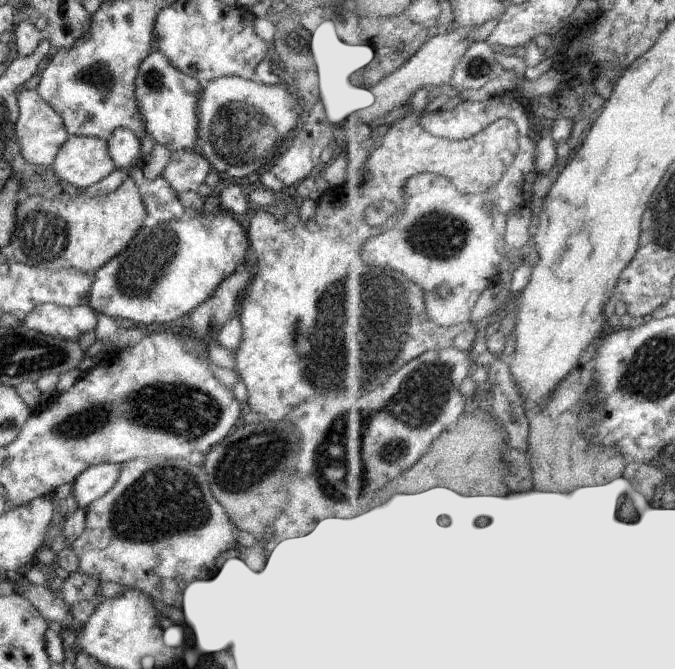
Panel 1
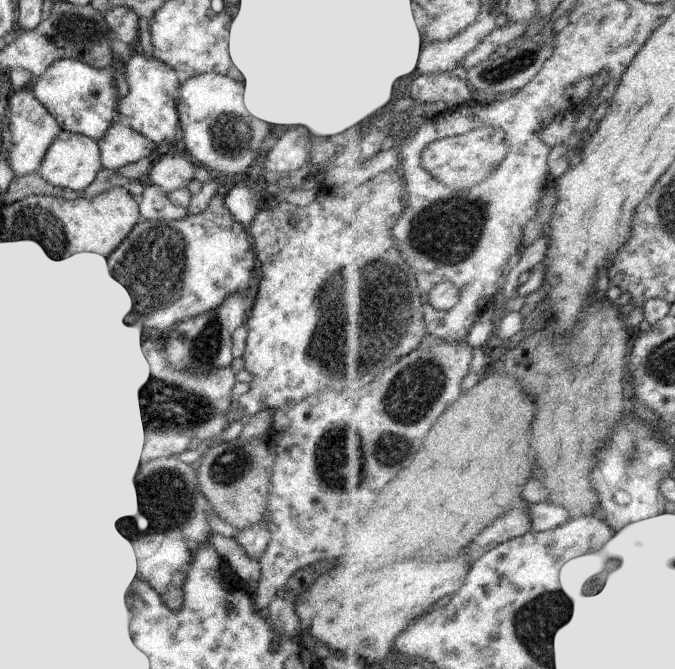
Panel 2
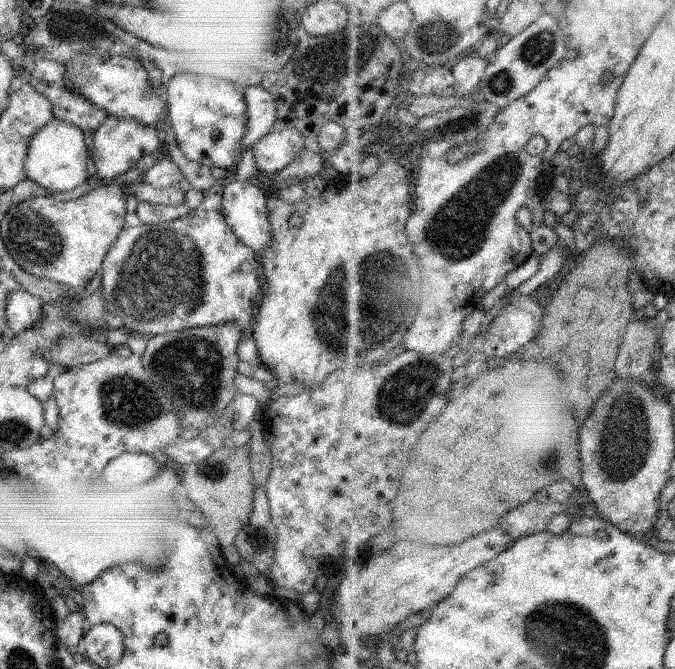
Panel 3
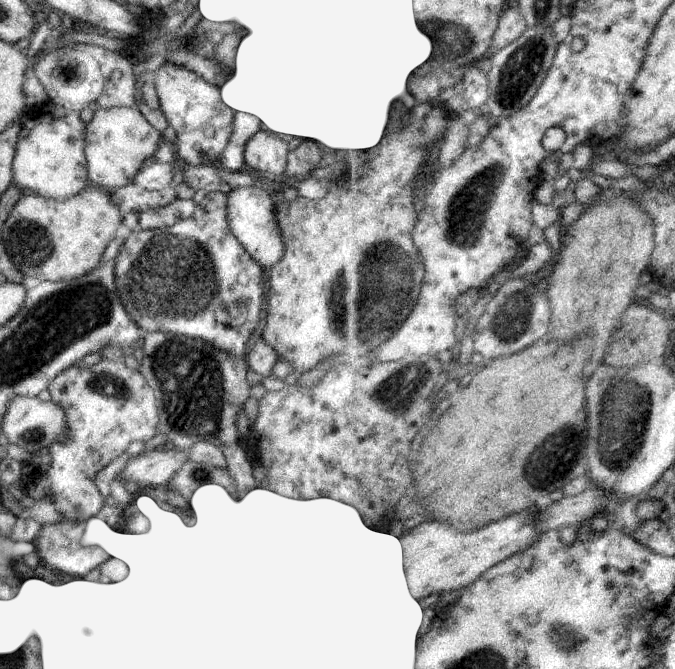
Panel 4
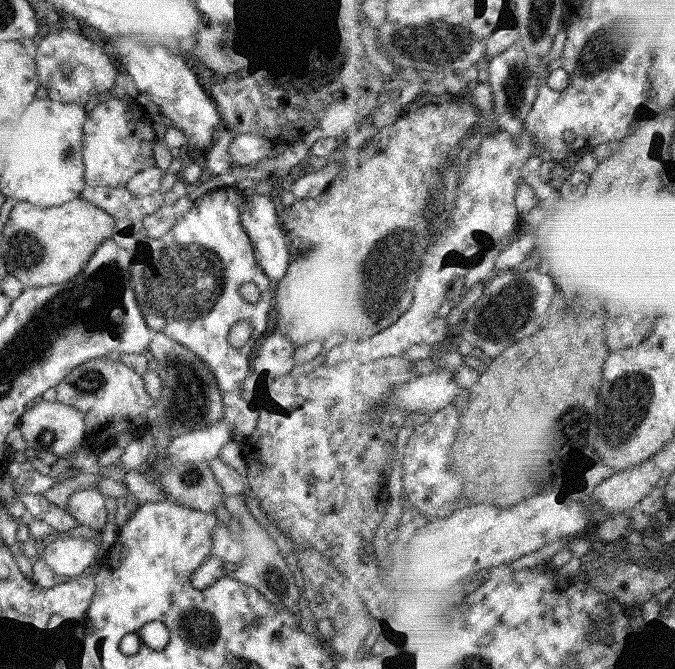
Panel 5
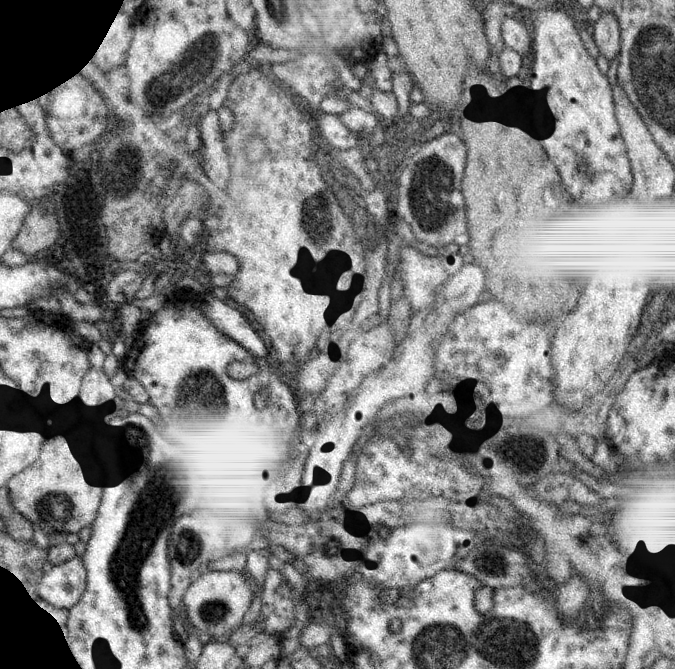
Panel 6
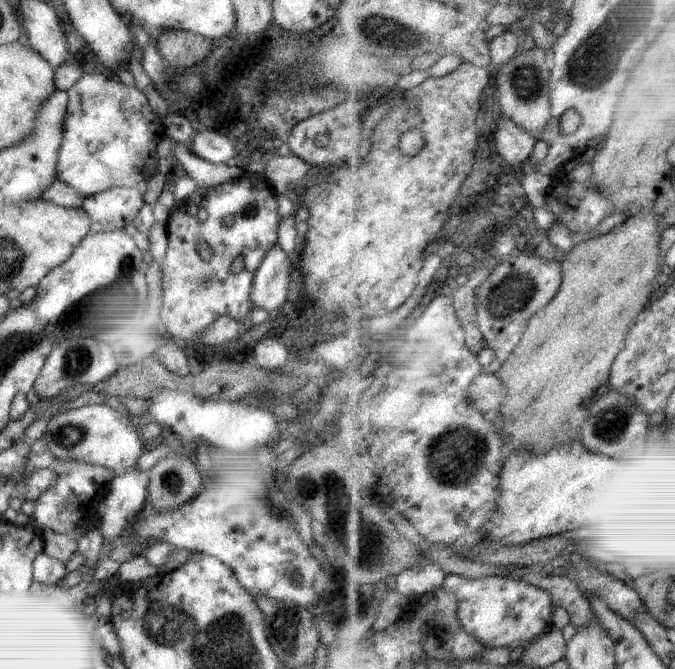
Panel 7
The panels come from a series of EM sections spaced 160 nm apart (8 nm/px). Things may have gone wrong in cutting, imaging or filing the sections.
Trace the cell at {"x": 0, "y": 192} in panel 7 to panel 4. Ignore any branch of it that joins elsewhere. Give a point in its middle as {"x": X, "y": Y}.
{"x": 50, "y": 161}

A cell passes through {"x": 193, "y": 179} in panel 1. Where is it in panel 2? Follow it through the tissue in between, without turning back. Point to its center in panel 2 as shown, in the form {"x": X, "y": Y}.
{"x": 173, "y": 172}

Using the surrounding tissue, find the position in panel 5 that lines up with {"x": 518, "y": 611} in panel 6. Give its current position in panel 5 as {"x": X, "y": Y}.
{"x": 267, "y": 657}

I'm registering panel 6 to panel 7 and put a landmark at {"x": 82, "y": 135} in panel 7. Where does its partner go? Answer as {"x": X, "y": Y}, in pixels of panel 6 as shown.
{"x": 16, "y": 377}

